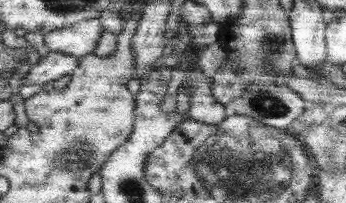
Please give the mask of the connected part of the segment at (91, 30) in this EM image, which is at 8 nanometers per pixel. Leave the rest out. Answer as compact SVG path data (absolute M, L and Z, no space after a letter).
M101 18L86 19L81 23L51 32L45 36L45 43L51 52L83 58L96 53L106 30Z

